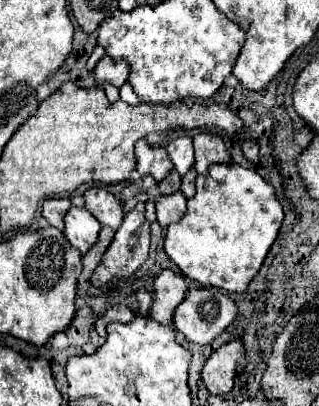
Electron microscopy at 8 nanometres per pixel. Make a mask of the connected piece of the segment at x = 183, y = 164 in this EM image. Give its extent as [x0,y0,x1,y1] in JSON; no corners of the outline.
[166,136,194,176]

